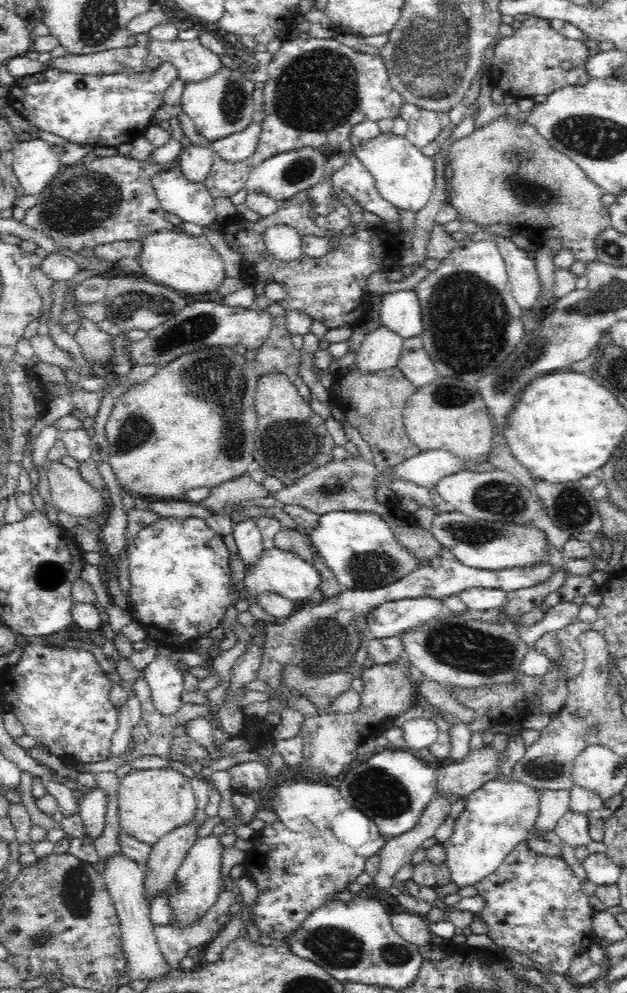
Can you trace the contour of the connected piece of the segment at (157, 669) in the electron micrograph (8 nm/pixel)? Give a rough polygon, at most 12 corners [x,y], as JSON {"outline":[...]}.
{"outline":[[158,645],[144,669],[158,713],[182,706],[182,671]]}

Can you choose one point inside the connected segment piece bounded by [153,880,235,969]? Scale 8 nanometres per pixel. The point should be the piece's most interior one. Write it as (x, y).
(174, 942)

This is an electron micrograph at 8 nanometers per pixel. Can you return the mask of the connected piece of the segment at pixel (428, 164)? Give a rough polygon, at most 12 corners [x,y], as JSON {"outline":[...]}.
{"outline":[[381,133],[353,148],[380,196],[418,213],[436,186],[435,158]]}

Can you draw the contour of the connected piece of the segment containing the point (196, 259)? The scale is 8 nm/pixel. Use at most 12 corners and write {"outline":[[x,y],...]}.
{"outline":[[205,237],[141,240],[141,275],[182,294],[216,292],[223,258]]}

